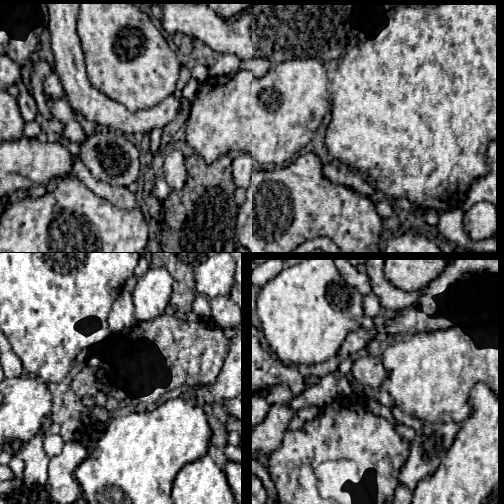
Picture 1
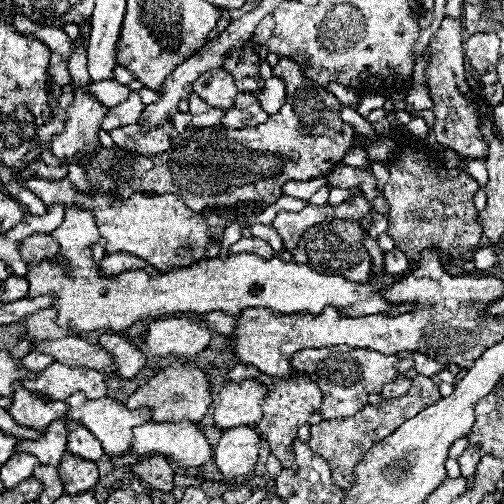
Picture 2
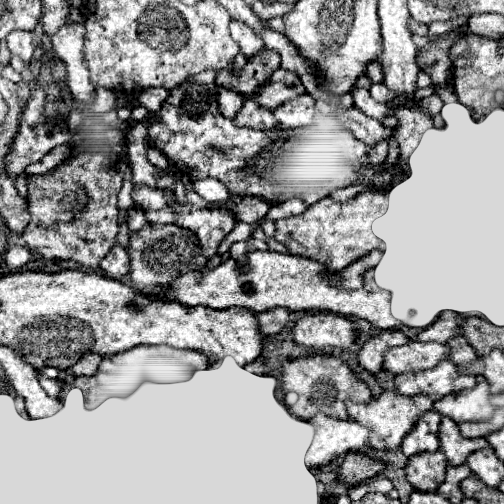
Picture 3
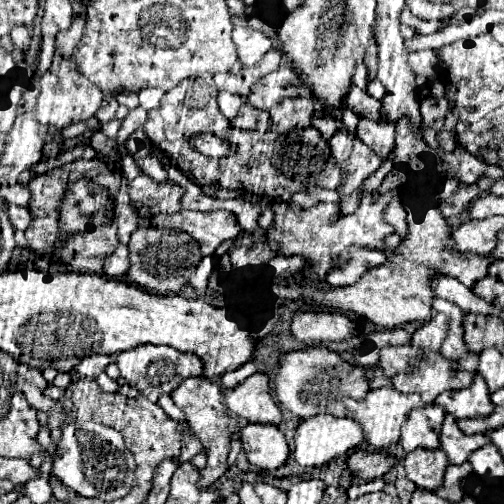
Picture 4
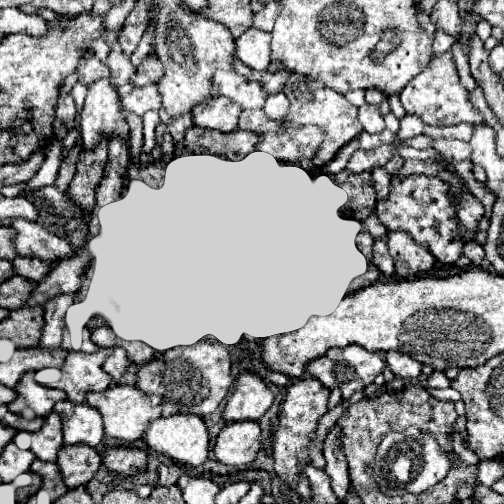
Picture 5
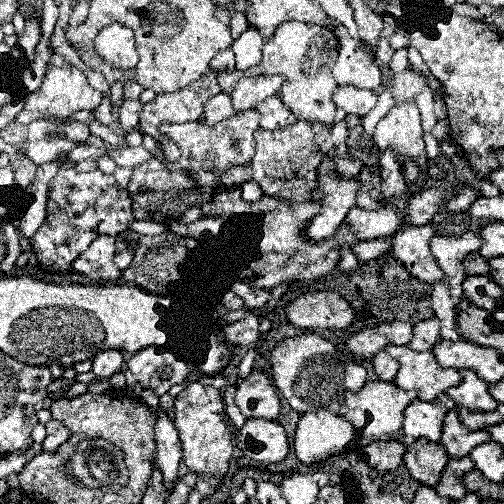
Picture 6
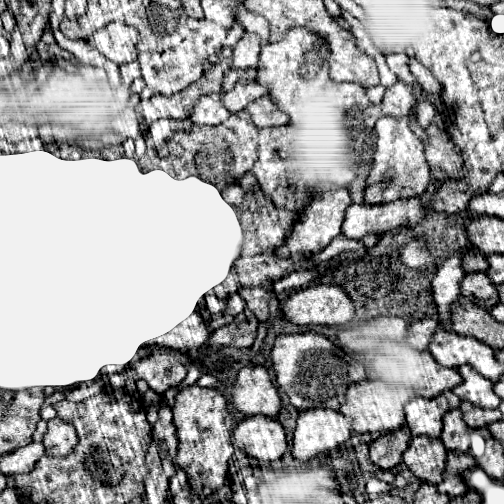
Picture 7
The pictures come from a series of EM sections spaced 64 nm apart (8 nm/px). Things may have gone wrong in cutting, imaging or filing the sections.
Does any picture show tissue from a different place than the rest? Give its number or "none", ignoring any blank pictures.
1

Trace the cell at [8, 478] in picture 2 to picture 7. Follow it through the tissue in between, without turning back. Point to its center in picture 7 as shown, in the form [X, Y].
[489, 455]

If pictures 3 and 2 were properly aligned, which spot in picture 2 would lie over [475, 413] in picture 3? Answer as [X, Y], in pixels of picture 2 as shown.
[28, 413]

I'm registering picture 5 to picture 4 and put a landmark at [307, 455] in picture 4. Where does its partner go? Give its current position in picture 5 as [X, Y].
[196, 455]

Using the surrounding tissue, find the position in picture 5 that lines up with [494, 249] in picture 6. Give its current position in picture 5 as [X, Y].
[9, 249]

